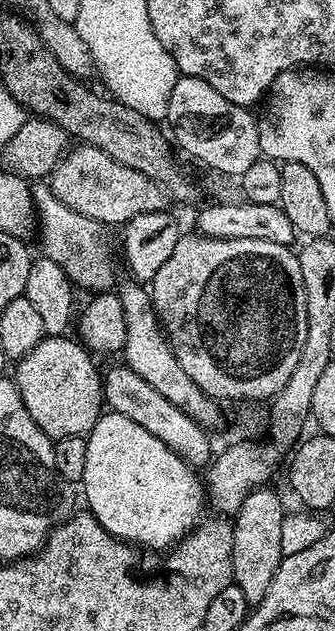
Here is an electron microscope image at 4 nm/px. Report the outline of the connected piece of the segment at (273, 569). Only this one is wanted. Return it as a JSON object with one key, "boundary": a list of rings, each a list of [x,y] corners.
{"boundary":[[[271,489],[251,492],[233,516],[233,581],[245,593],[248,605],[257,604],[265,597],[284,556],[281,533],[285,509],[278,493],[267,490]]]}

